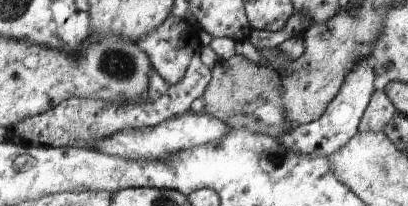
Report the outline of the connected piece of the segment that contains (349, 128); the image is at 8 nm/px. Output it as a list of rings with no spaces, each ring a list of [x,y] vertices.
[[[361,59],[343,81],[343,87],[339,89],[339,95],[327,107],[326,111],[315,122],[293,128],[291,133],[280,135],[281,143],[287,145],[287,149],[295,149],[299,155],[319,155],[330,157],[341,151],[343,147],[358,133],[359,123],[365,109],[369,104],[371,95],[380,83],[374,69],[367,63],[367,59]]]

